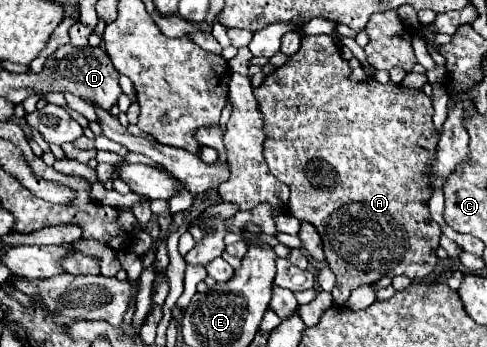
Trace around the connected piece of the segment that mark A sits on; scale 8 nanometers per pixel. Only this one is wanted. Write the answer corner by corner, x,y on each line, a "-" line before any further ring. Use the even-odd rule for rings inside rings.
305,35
299,51
295,55
291,55
285,65
281,65
273,73
269,73
263,79
263,83
257,87
257,101
259,101
259,107
265,115
265,133
267,133
267,139
263,143
265,161
271,169
271,173
279,181
289,185
289,189
291,189
291,199
289,199
291,215
301,219
301,221
309,221
311,225
317,227
317,231
323,239
325,257
329,261
329,267
337,275
337,285
331,294
338,307
345,307
345,302
353,289
357,289
361,285
371,285
371,283
379,281
381,277
391,277
393,279
395,275
405,275
411,281
419,281
419,279
427,277
437,263
435,251
439,247
439,237
441,237
441,227
431,219
429,209
427,209
427,201
431,197
431,191
429,191
429,185
427,185
425,167
431,163
431,157
433,157
433,151
435,151
435,145
437,145
437,131
435,131
435,125
433,125
433,103
431,103
431,99
423,91
407,89
407,87
401,87
401,85
395,85
395,83
381,85
379,81
373,81
373,83
351,81
349,75
351,75
351,67
343,59
341,49
335,45
335,41
329,35
317,35
317,37

